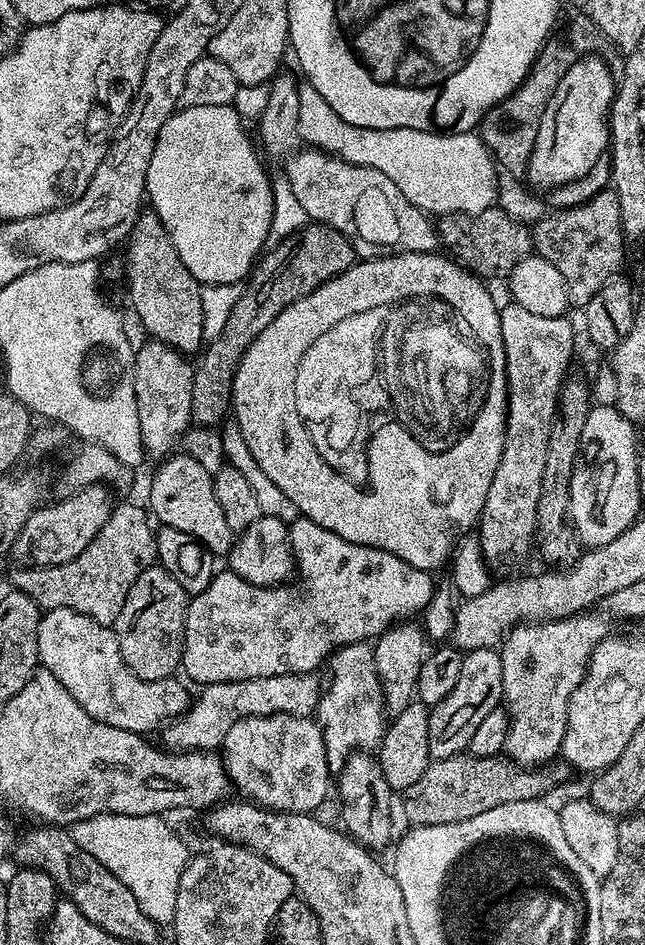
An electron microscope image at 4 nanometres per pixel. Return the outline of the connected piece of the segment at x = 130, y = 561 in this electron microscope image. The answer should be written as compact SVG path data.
M117 503L106 526L98 530L94 542L78 558L45 568L13 567L11 587L34 598L41 609L69 608L86 614L86 618L94 618L99 624L115 625L130 586L138 582L138 574L157 563L154 524L149 513L141 508L136 504Z

